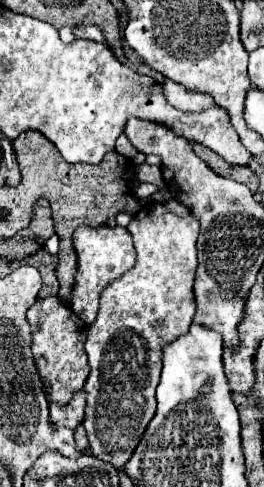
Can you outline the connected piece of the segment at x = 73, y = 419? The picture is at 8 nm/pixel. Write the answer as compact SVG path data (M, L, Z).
M78 391L68 405L64 405L64 407L50 405L52 423L54 423L54 425L68 427L68 429L76 429L76 425L80 425L82 419L84 419L84 407L86 407L84 391Z

